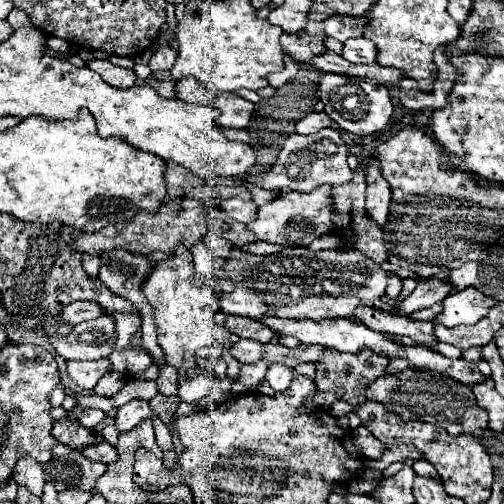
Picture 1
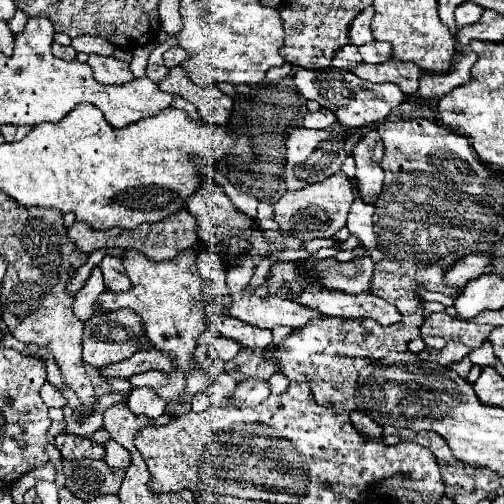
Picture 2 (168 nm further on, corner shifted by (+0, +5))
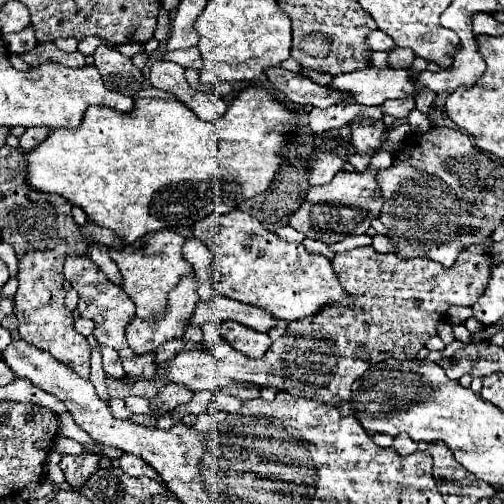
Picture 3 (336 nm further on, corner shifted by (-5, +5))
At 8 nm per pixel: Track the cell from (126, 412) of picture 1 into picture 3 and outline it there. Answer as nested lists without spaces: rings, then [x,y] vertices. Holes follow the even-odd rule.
[[[167,384],[161,388],[161,392],[149,400],[149,406],[155,414],[167,414],[173,412],[177,406],[189,402],[193,394],[187,388],[181,388],[177,384]]]

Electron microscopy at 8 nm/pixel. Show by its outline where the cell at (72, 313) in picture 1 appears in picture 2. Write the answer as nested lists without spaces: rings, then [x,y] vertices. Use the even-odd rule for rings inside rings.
[[[190,248],[190,250],[182,250],[182,254],[178,254],[172,260],[154,262],[134,250],[124,250],[122,262],[132,282],[132,288],[122,294],[114,294],[114,292],[100,294],[96,302],[96,310],[118,310],[118,308],[134,310],[144,320],[144,330],[150,342],[154,344],[154,348],[166,354],[174,354],[174,358],[178,360],[178,368],[188,372],[190,368],[188,356],[192,356],[196,348],[196,338],[206,328],[204,306],[194,306],[198,302],[204,302],[202,276],[196,266],[196,252]]]

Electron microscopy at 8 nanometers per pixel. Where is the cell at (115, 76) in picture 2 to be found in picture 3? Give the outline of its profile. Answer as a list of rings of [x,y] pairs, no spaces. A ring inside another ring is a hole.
[[[99,46],[93,54],[95,66],[103,78],[103,84],[109,90],[115,90],[119,94],[133,96],[143,88],[143,74],[139,68],[133,66],[131,58],[121,54],[115,48]]]

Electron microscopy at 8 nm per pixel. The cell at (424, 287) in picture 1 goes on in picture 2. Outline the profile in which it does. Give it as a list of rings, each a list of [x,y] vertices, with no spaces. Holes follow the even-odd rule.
[[[492,252],[468,254],[448,270],[446,282],[450,282],[450,286],[466,286],[466,282],[482,276],[486,272],[486,266],[490,264],[492,264]]]

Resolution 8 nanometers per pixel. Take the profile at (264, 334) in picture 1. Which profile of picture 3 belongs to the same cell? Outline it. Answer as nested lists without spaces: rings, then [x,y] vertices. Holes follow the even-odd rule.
[[[225,320],[221,324],[221,332],[223,338],[239,352],[243,352],[249,358],[261,358],[269,346],[271,346],[271,338],[265,332],[257,332],[257,330],[247,330],[247,326],[239,326],[237,322]]]

